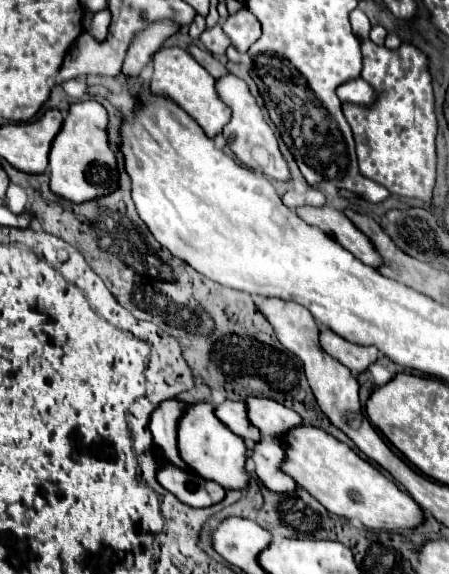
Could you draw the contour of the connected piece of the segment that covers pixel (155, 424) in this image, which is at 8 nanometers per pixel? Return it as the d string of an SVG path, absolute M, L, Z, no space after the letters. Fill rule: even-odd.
M165 400L151 416L149 428L153 434L153 442L155 446L159 446L163 450L163 456L175 464L177 468L187 468L187 464L183 464L183 460L179 458L179 450L177 450L177 436L175 436L175 424L179 414L183 414L181 410L187 404L177 402L177 400Z

